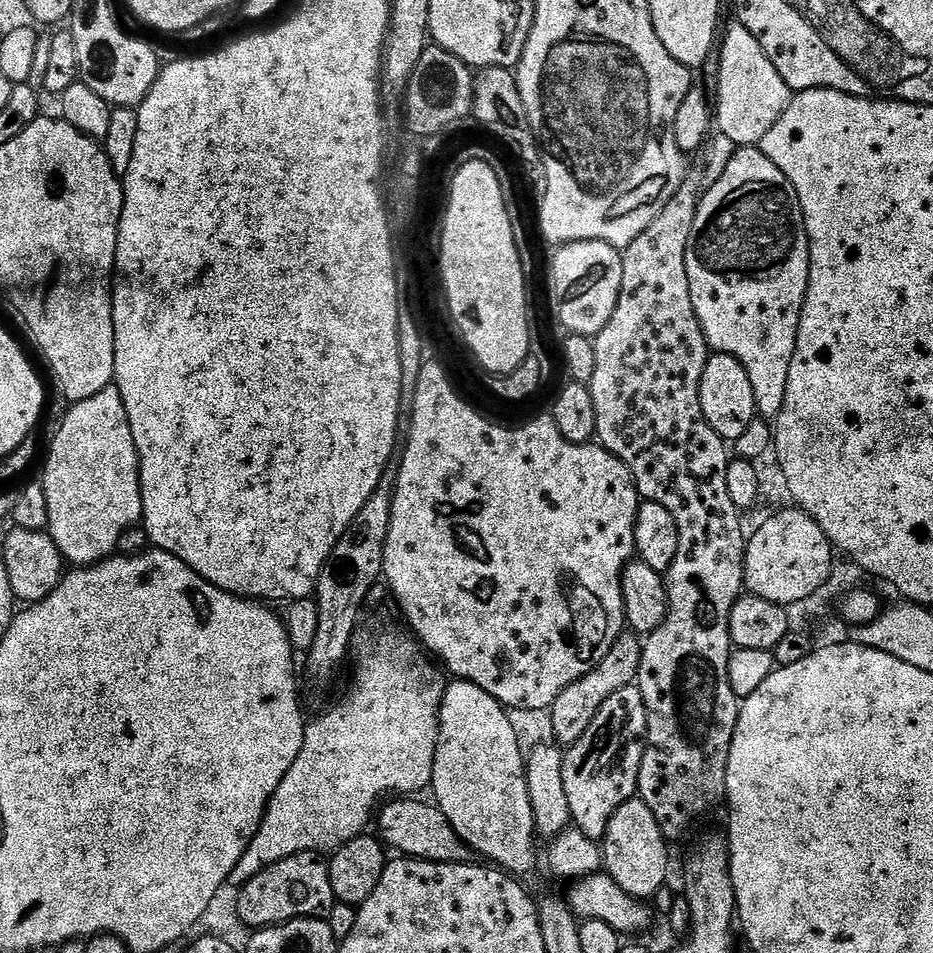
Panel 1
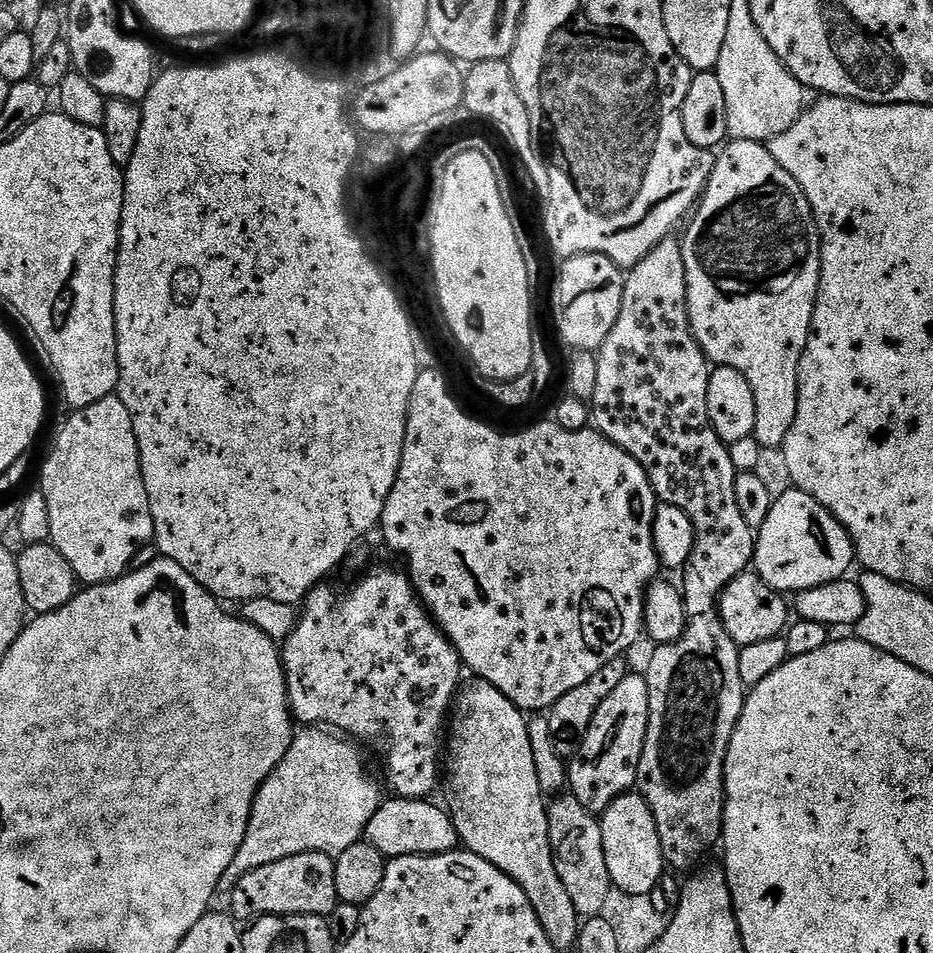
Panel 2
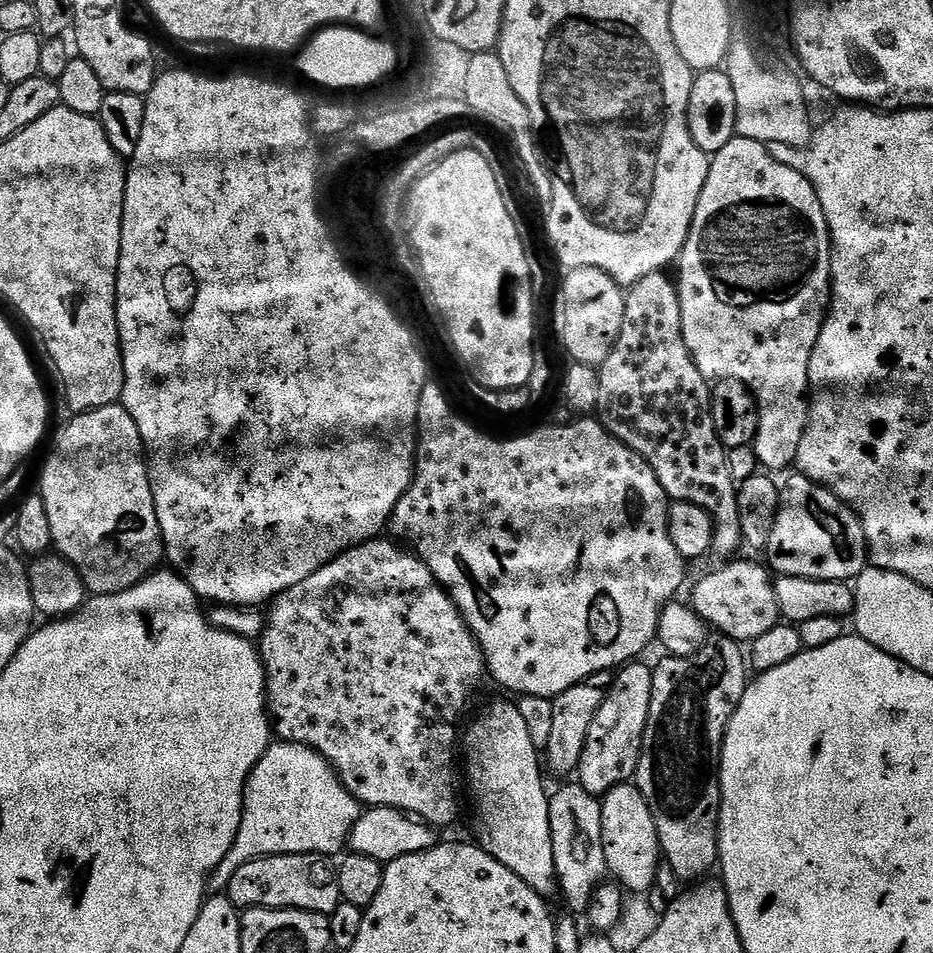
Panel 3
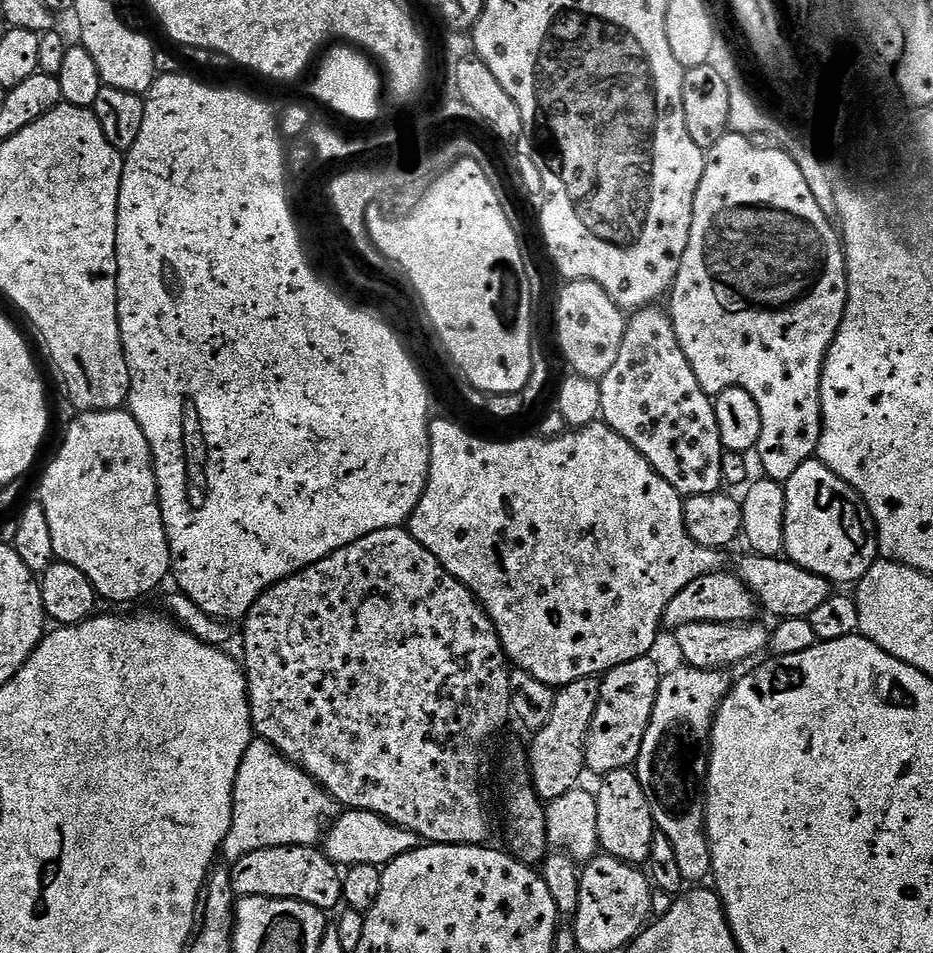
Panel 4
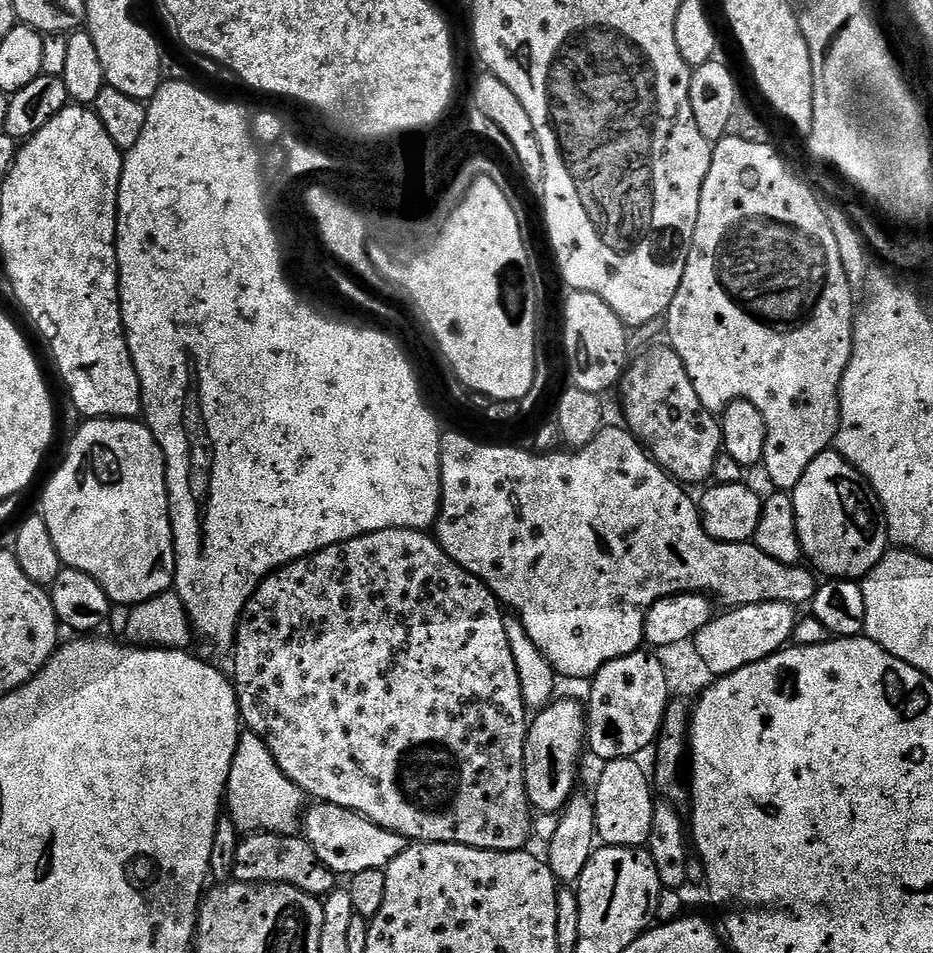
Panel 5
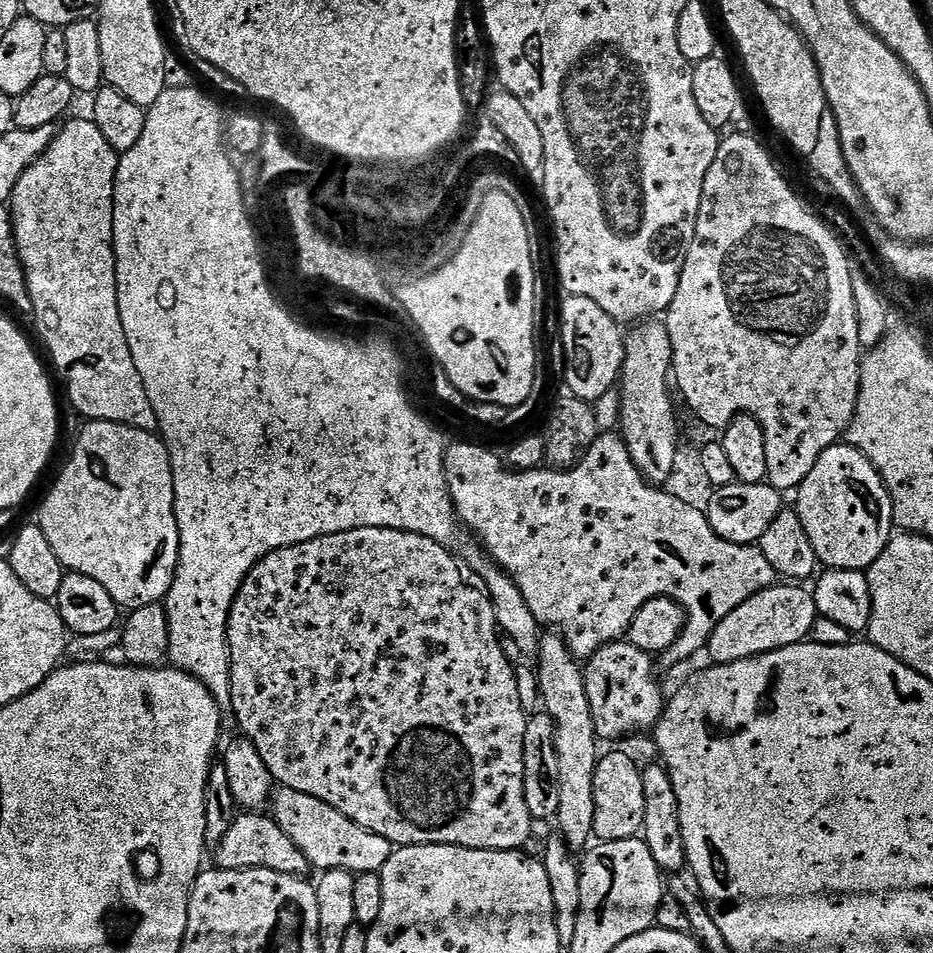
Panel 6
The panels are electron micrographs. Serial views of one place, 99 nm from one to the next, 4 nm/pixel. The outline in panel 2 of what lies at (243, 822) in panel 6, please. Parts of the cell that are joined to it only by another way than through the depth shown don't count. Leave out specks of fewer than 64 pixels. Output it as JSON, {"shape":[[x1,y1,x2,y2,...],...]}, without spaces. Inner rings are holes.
{"shape":[[306,852,294,854,251,870,231,890,231,915,237,921,251,921,262,916,322,916,329,917,338,898,338,886,334,886,336,862,324,853]]}

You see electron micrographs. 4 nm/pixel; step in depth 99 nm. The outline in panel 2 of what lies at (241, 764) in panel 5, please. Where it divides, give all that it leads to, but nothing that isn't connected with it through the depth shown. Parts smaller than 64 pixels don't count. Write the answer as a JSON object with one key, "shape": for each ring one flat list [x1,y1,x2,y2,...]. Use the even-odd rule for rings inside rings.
{"shape":[[308,726,300,731,293,735,290,750,286,750,286,758,282,758,282,762,278,762,276,769,266,778,266,782,262,782,254,798,246,838,242,838,241,849,234,856,229,869,219,879,219,893,231,893,242,877,260,866,306,852,324,853,335,858,342,854,342,850,350,850,350,846,365,839,370,818,374,818,381,806,382,795,380,796,381,785,376,785,364,769,363,754,355,748,357,745,351,739,333,734,323,727]]}

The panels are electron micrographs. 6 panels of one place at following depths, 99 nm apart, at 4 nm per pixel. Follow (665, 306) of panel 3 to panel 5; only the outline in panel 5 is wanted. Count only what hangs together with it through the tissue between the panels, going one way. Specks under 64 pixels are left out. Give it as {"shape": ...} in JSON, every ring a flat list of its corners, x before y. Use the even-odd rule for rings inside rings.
{"shape":[[661,342,648,348,640,357,633,359,625,367,620,378,620,408,624,411,623,423,629,432,644,445,649,456,672,477,685,486,700,484,712,480,714,462,720,456,724,439,720,433,719,419,698,402,698,394,694,394,694,382,690,382,690,374,686,374,686,366,682,366,682,358,667,343]]}

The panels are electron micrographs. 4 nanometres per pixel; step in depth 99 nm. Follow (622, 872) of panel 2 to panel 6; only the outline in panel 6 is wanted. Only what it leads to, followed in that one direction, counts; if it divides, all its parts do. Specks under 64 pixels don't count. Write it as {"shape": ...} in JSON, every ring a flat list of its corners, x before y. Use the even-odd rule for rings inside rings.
{"shape":[[608,752,596,761,594,774,594,826,592,835,597,841,622,840,639,837,644,830,646,798,642,795,642,768,624,752]]}

